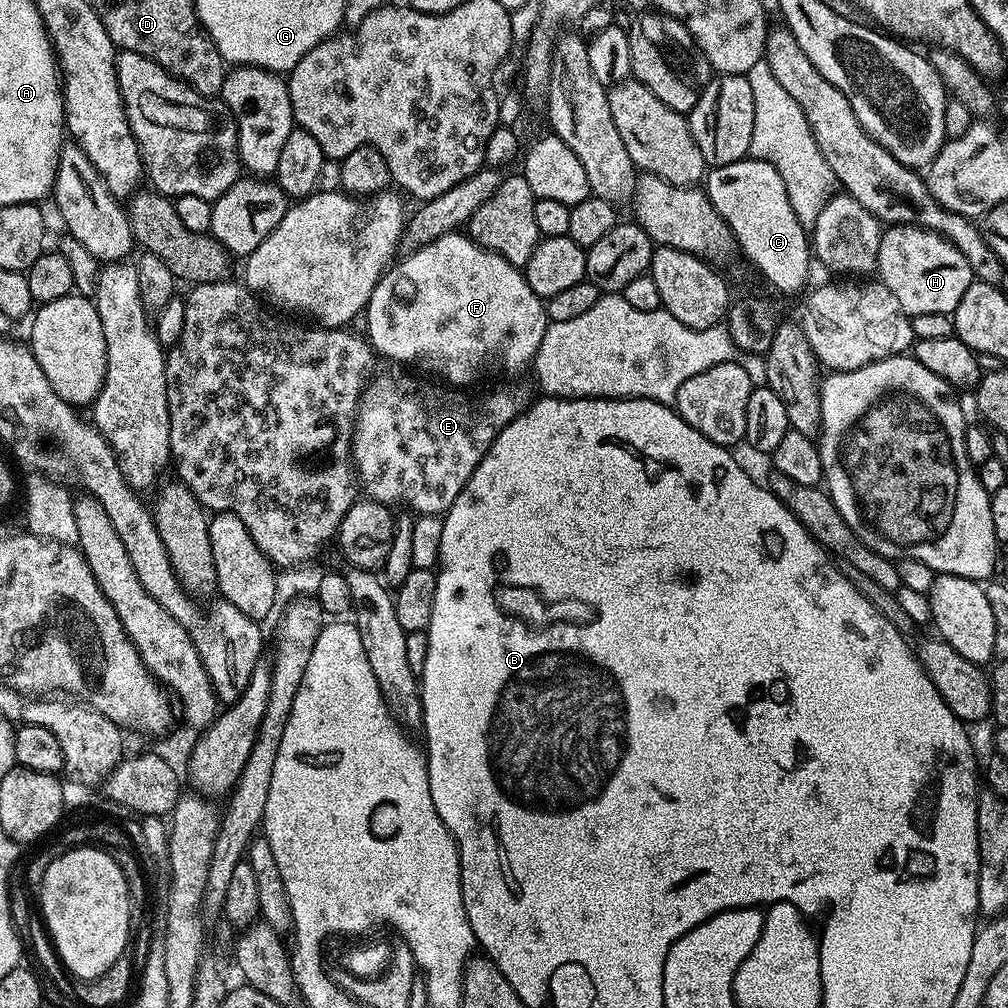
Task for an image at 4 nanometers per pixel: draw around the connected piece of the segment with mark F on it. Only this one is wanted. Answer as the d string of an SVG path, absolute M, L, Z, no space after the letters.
M459 231L446 234L400 259L404 260L397 259L385 271L368 299L366 339L375 351L377 348L400 366L417 364L429 368L452 386L468 386L495 360L508 372L516 372L535 361L538 346L542 346L542 334L546 334L550 321L545 301L530 290L521 269L498 254L487 252Z

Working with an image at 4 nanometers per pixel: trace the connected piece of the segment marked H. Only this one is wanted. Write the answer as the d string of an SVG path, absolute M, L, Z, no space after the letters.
M894 224L881 231L876 272L909 317L955 312L962 294L974 283L970 262L949 240L913 224Z

